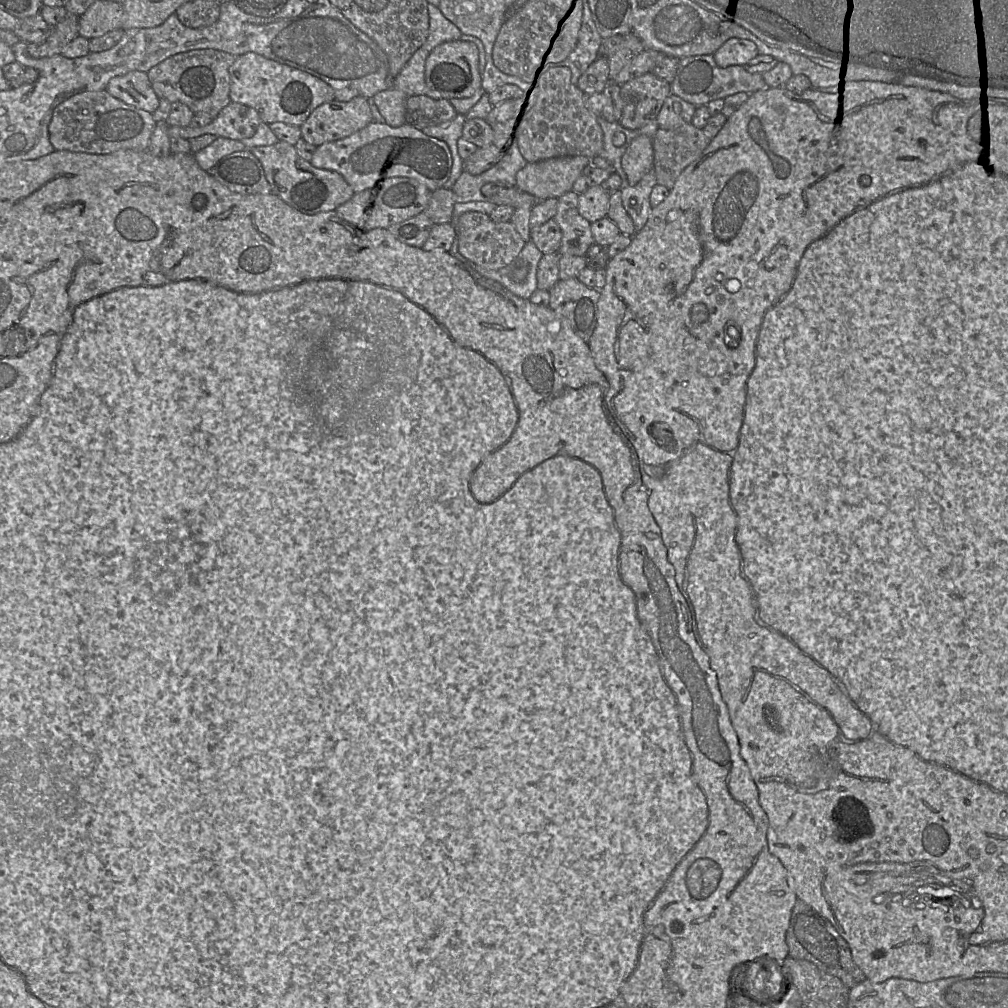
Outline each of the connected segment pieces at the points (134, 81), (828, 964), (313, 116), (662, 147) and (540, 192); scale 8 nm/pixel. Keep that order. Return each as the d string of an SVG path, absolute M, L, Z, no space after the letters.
M134 70L115 76L108 82L106 91L124 103L151 114L159 106L159 97L153 90L146 72Z
M799 899L792 908L786 942L788 956L813 963L823 972L839 978L849 989L866 978L862 970L854 963L848 944L832 924Z
M356 96L350 101L331 100L316 107L305 120L301 138L314 146L347 137L372 120L368 100Z
M692 123L671 130L658 128L653 137L657 184L671 190L683 170L699 158L710 141Z
M561 157L528 163L516 175L516 187L540 201L559 199L571 192L584 169L591 164L586 157Z

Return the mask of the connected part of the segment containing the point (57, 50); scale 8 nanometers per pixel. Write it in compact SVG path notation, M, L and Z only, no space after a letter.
M68 13L62 21L57 23L55 26L52 26L50 35L44 41L27 43L28 54L33 58L61 55L63 48L79 35L78 19L78 16Z

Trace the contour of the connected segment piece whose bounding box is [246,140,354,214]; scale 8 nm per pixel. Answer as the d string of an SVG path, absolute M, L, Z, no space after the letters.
M277 140L272 145L246 149L251 150L261 162L272 193L302 213L316 214L324 211L335 211L339 205L353 196L354 191L340 174L314 167L296 153L293 145L285 141Z

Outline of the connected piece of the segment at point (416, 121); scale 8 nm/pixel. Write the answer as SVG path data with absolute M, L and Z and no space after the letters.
M425 95L406 98L406 123L422 130L428 126L435 126L450 121L457 112L447 99L433 99Z

